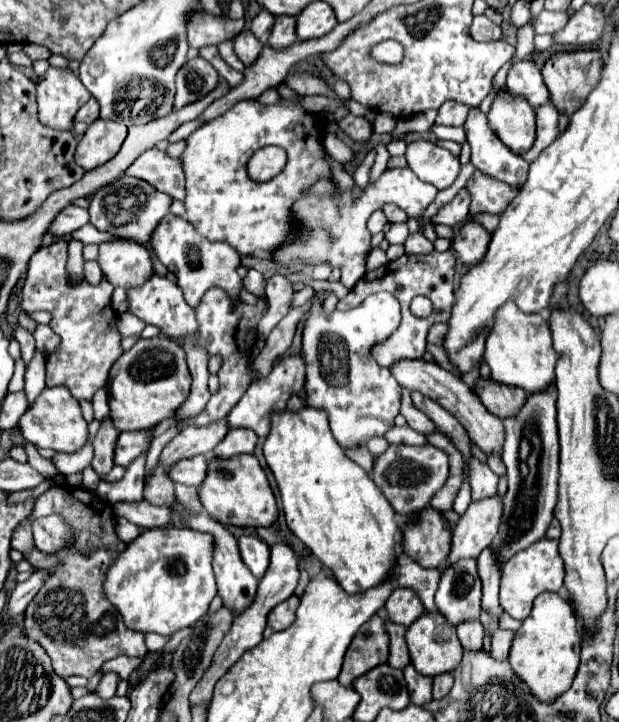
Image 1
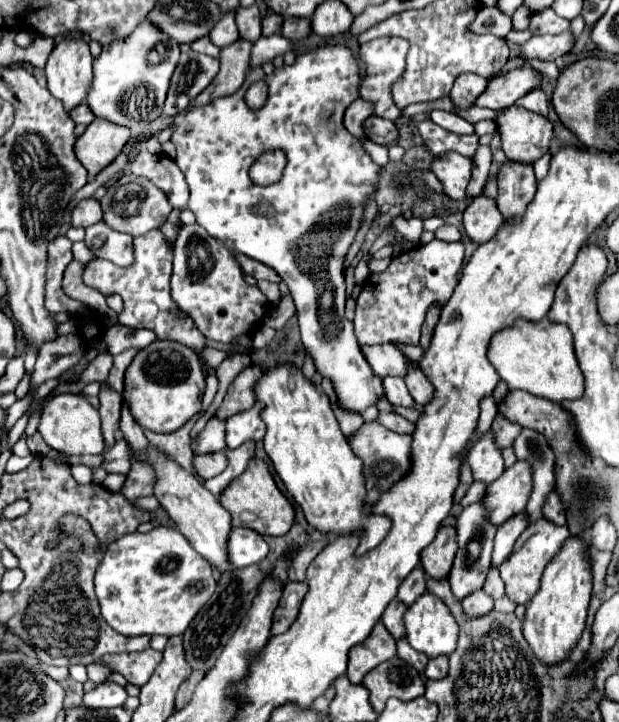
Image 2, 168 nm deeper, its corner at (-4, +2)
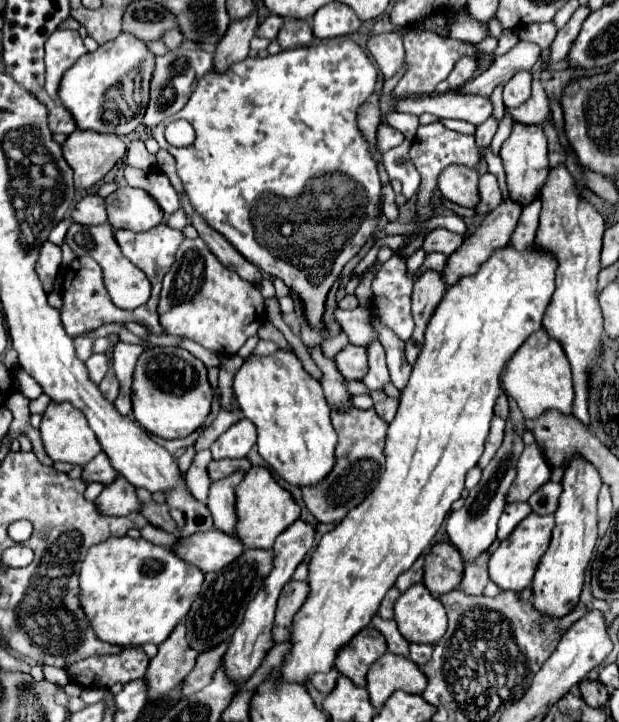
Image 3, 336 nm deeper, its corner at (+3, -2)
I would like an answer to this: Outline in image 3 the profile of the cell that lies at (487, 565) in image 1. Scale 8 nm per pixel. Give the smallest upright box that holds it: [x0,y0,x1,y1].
[497,502,531,540]

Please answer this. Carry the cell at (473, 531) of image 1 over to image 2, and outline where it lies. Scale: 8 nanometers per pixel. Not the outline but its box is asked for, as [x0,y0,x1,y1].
[484,460,532,526]

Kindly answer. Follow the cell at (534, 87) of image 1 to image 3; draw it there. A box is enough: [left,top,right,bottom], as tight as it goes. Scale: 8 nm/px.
[395,92,493,126]

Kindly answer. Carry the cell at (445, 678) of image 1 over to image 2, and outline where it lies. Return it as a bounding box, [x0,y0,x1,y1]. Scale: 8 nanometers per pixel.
[426,656,448,680]

